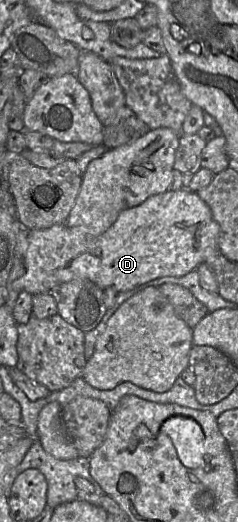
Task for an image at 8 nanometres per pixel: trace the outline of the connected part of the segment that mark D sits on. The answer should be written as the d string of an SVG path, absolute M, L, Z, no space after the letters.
M168 190L149 197L136 207L123 210L114 224L101 235L92 235L84 227L69 227L66 224L29 230L25 256L26 272L21 277L22 291L32 295L50 293L61 283L87 279L103 290L113 288L125 292L157 278L181 277L205 263L206 251L218 248L219 234L220 227L213 219L209 206L191 190Z

